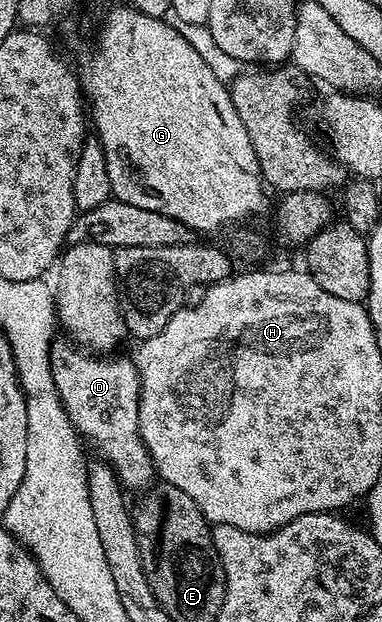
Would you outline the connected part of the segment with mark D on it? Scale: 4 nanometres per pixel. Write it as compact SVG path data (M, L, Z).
M54 338L49 356L51 377L55 377L55 389L63 401L67 417L78 436L88 446L90 443L101 454L98 456L116 473L126 492L144 492L144 487L154 482L155 468L139 433L141 378L136 362L132 358L94 357L76 342L61 338Z

